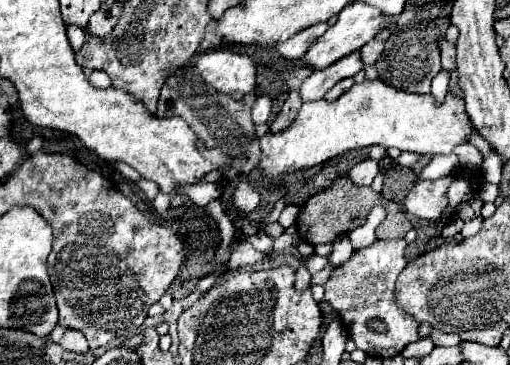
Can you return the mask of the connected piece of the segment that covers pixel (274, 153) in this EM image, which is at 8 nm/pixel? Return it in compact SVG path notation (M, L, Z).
M365 80L353 84L335 102L303 102L291 128L283 134L267 134L261 138L263 156L259 170L277 182L285 172L311 168L349 150L373 144L429 156L451 154L455 146L467 144L475 132L475 126L471 126L471 120L467 118L463 98L453 90L449 90L439 104L433 94L409 94L391 88L381 80Z

